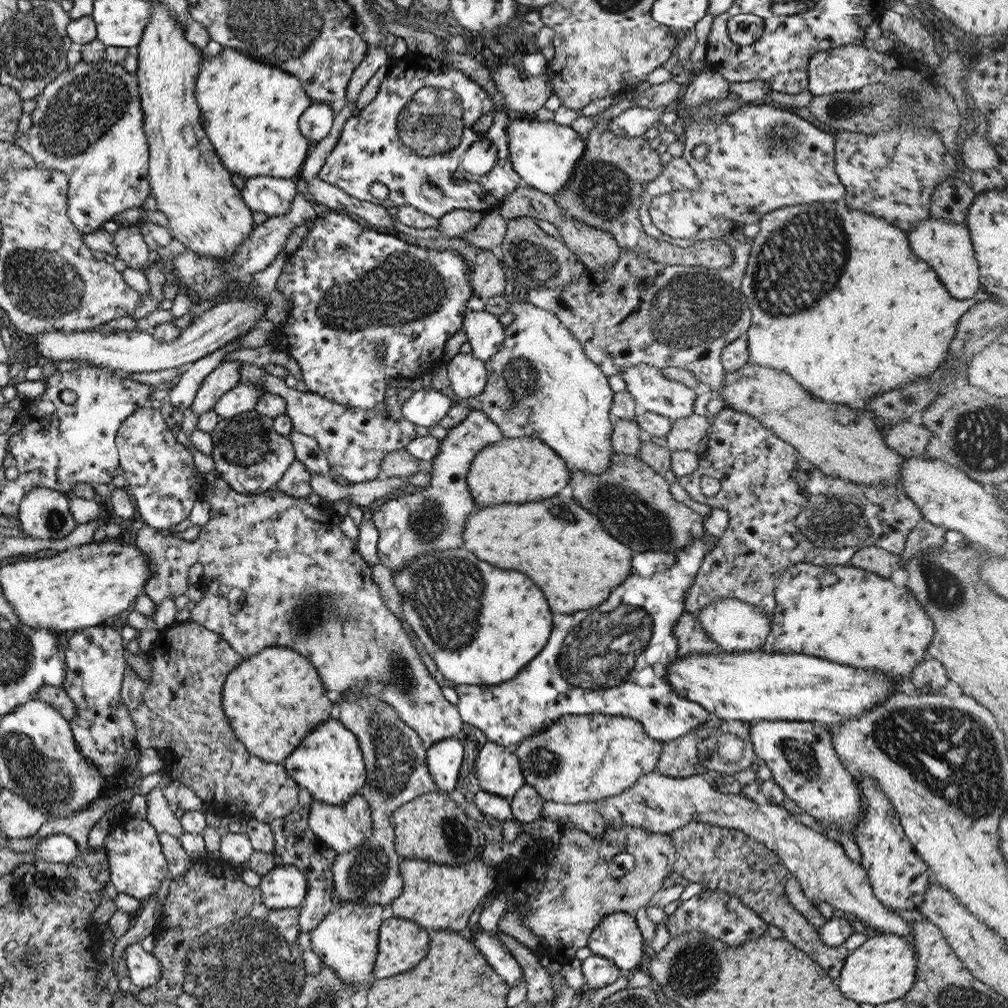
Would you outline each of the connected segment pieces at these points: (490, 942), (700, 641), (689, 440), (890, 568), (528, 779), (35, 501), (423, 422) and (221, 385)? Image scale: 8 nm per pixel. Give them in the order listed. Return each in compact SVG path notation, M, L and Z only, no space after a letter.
M476 931L473 935L473 944L487 961L501 976L501 980L507 982L508 988L513 988L521 980L522 970L516 960L508 953L504 946L490 933Z
M681 612L679 620L673 626L673 637L677 641L677 656L691 656L691 654L717 654L722 653L722 648L715 644L701 630L693 613Z
M690 414L685 418L672 421L665 442L667 450L692 450L696 444L707 436L710 419L707 416Z
M863 547L854 554L851 566L874 572L877 576L888 578L899 566L899 556L892 555L879 547Z
M569 715L561 716L549 723L545 729L527 736L516 747L511 748L519 760L519 768L524 782L535 788L537 794L546 800L577 804L595 802L597 799L619 795L631 788L639 777L655 771L655 761L659 759L663 743L650 740L643 732L643 726L632 718L619 716Z
M31 485L23 495L17 518L31 539L63 538L76 527L65 493L41 485Z
M420 389L402 402L401 414L414 425L428 428L438 424L454 402L449 393Z
M223 360L203 378L189 407L195 416L212 409L218 398L238 383L241 364L241 361Z

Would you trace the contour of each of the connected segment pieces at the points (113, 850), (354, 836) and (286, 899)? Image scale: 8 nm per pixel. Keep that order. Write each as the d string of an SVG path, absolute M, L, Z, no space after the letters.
M117 816L104 838L103 847L107 855L108 881L113 884L116 892L124 892L135 899L145 898L155 894L161 880L167 876L166 860L158 832L146 821L139 821L131 816L121 820Z
M358 792L351 795L351 799L347 799L338 806L322 804L321 801L313 799L310 808L308 808L307 825L318 840L323 842L325 847L334 850L337 855L361 845L361 843L365 842L367 836L372 833L369 806Z
M293 865L273 867L258 884L265 908L279 910L299 906L307 892L307 880Z

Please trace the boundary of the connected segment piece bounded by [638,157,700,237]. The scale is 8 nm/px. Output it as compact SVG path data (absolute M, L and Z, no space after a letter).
M683 157L671 158L671 160L669 160L669 162L662 167L661 172L645 185L645 191L641 196L641 205L638 211L638 218L644 232L646 233L646 236L663 237L663 234L651 223L650 216L648 214L649 204L652 199L659 200L667 197L669 194L678 194L681 191L689 191L689 189L692 189L694 192L699 186L700 181L697 179L697 175L693 172L693 169L687 165L685 159L683 159Z

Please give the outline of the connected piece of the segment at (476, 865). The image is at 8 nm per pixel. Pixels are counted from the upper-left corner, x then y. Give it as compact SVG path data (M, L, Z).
M474 859L459 866L445 866L445 864L433 864L425 860L401 860L398 866L401 880L401 892L391 903L391 912L393 917L409 920L418 924L426 931L458 931L461 930L475 906L479 903L481 897L485 894L493 893L495 883L495 868L487 866L481 860Z

